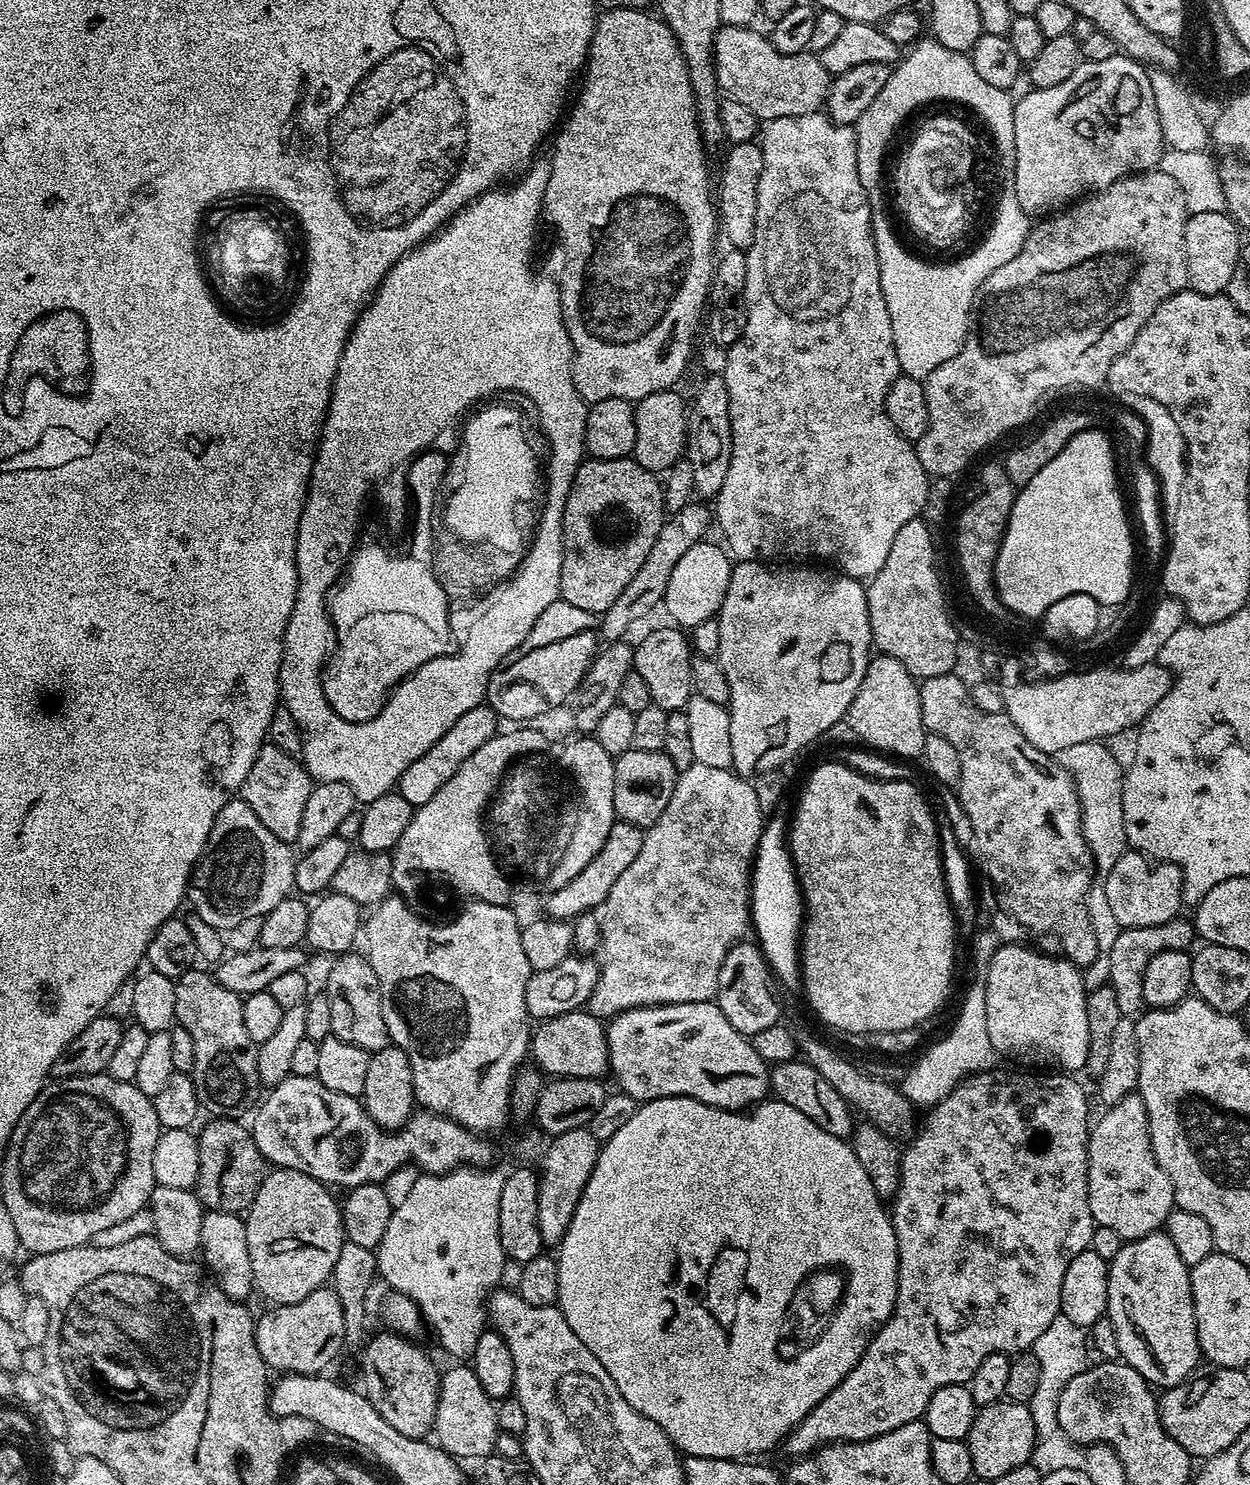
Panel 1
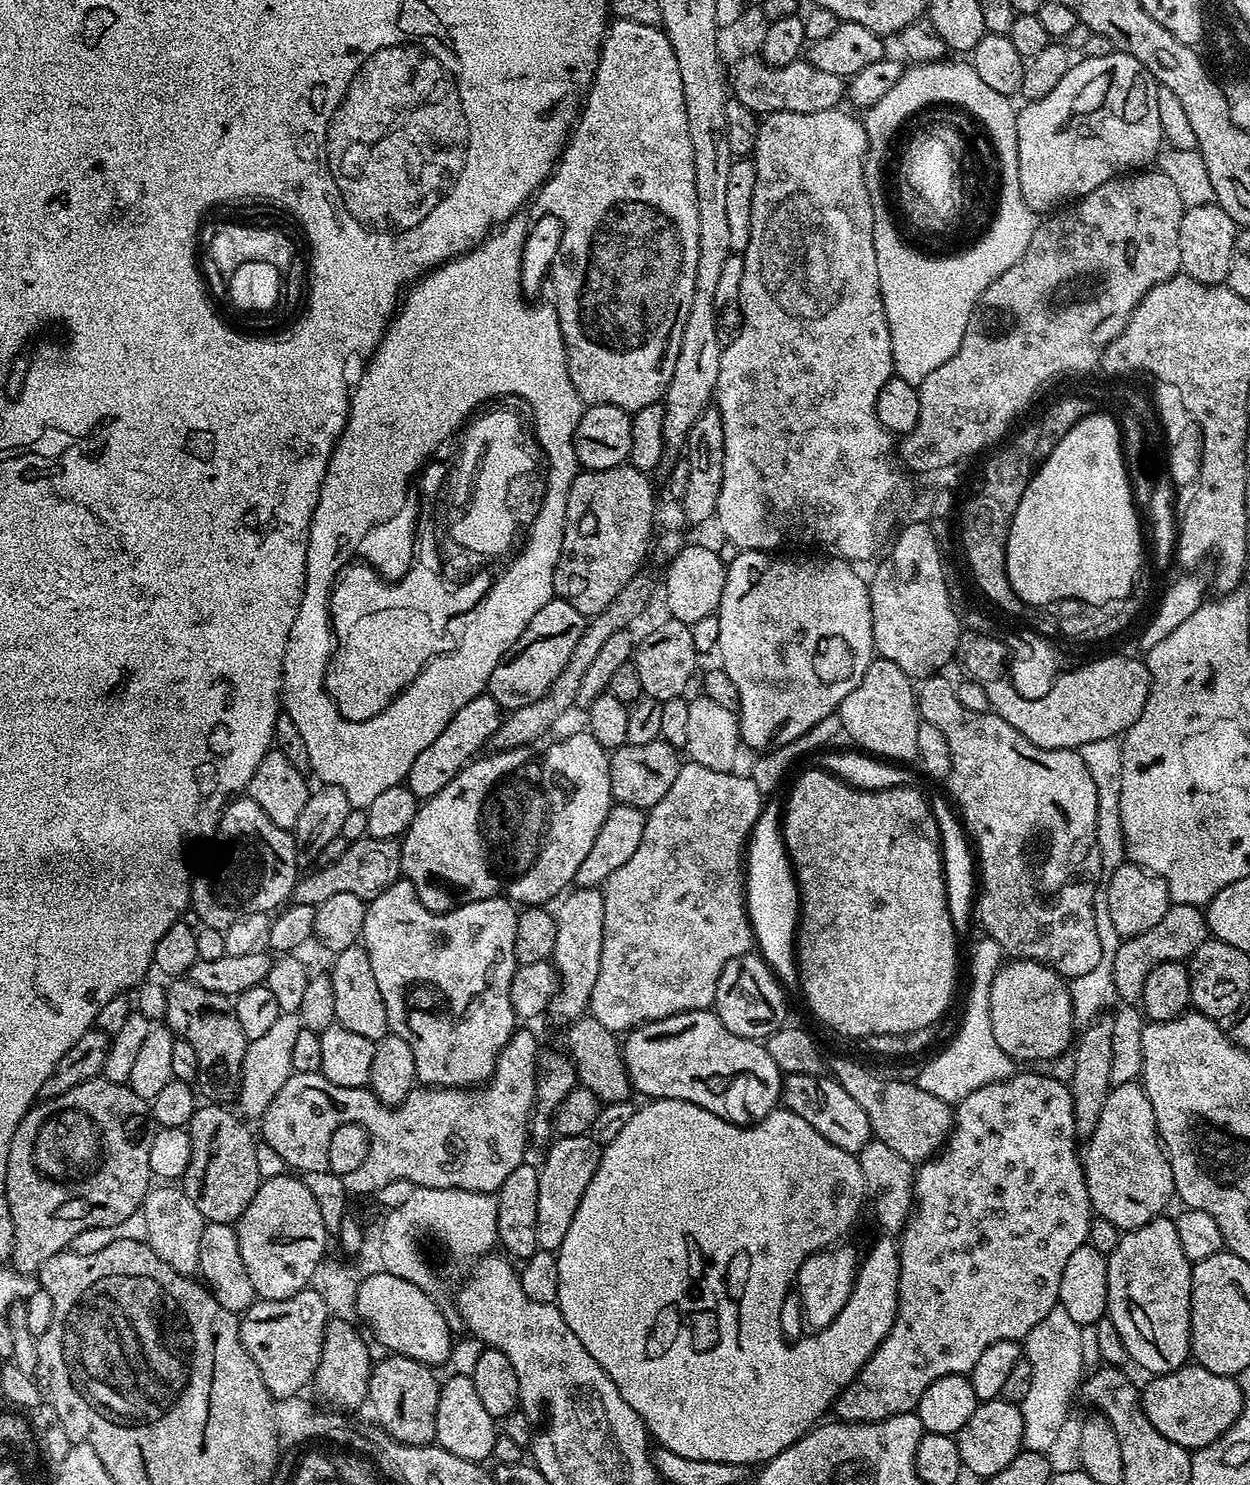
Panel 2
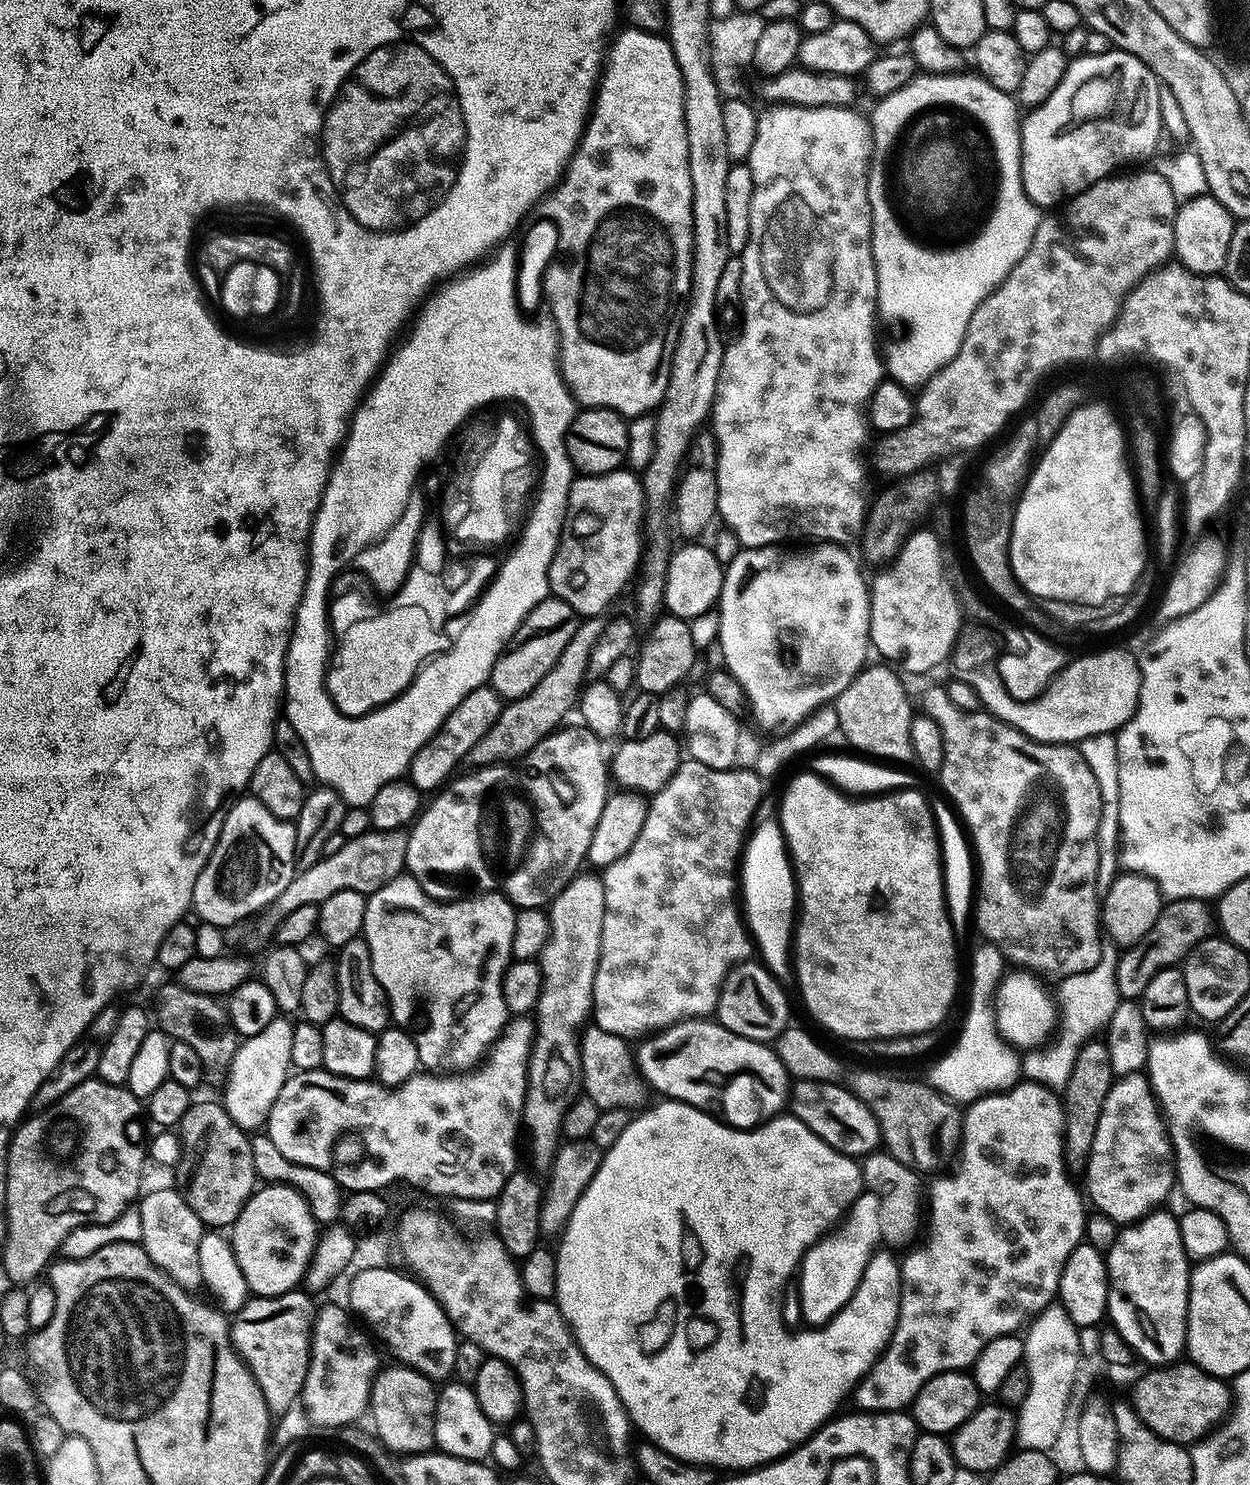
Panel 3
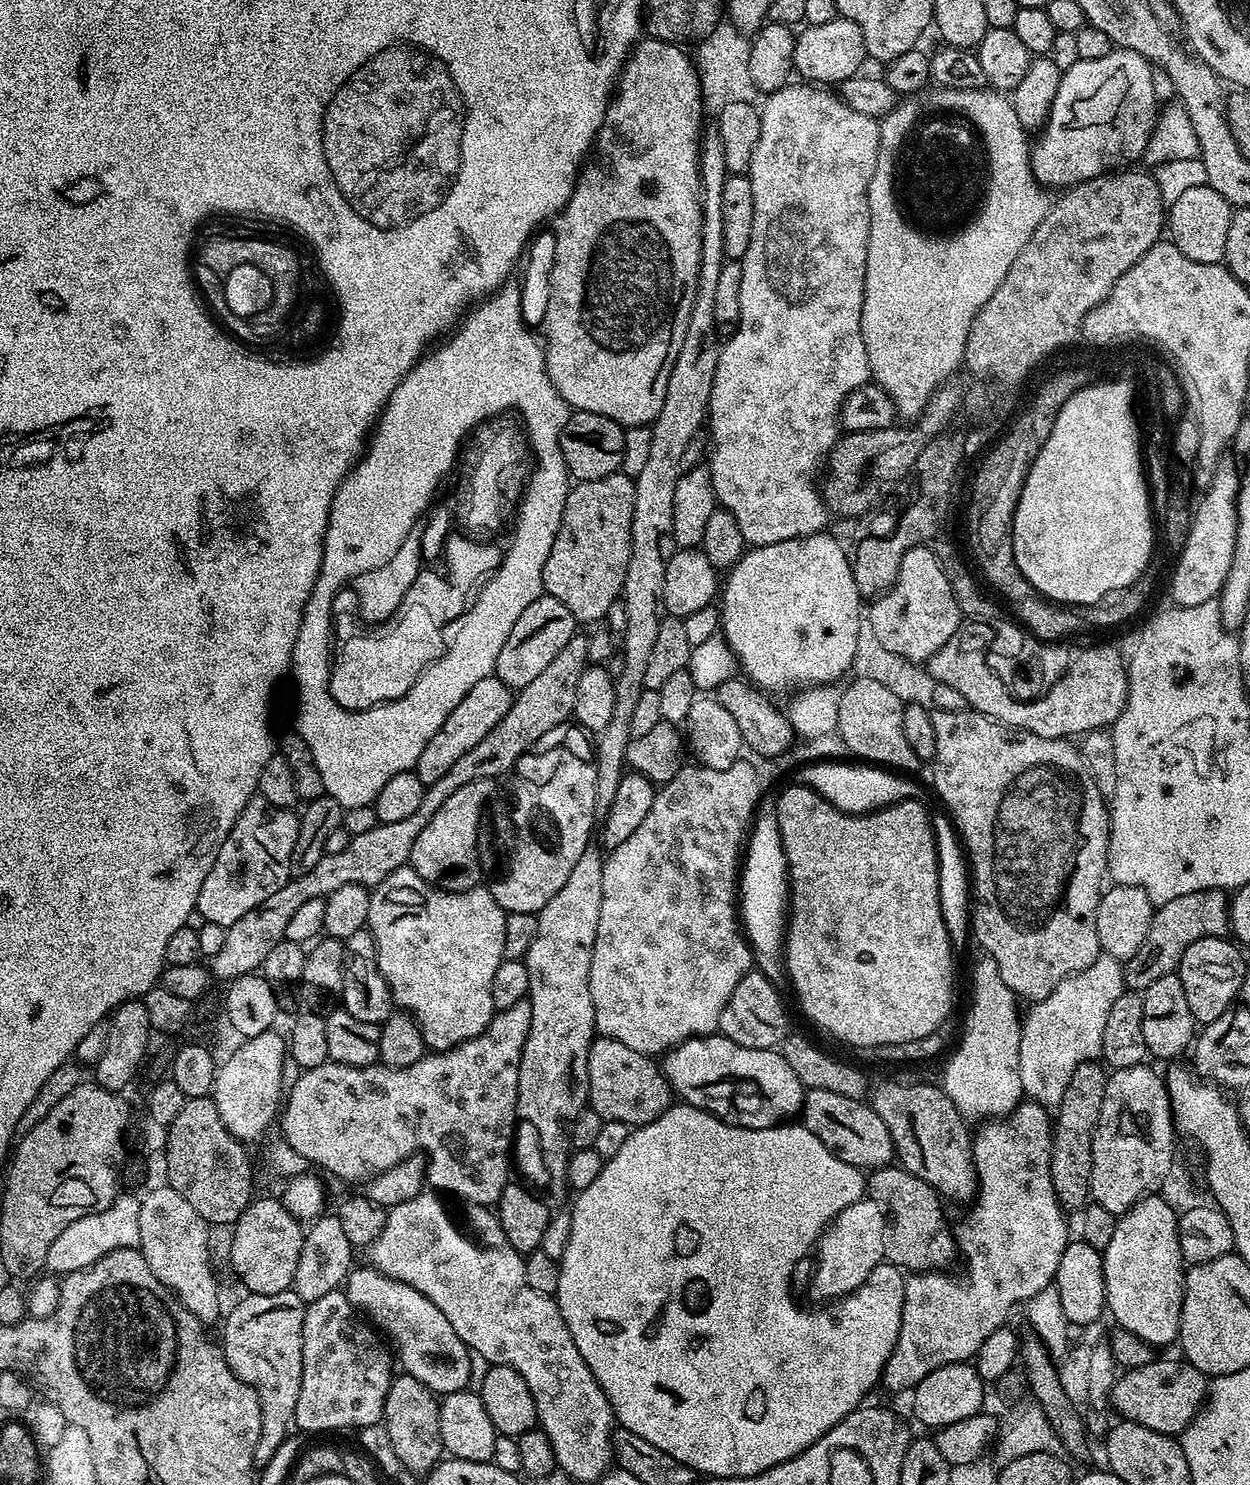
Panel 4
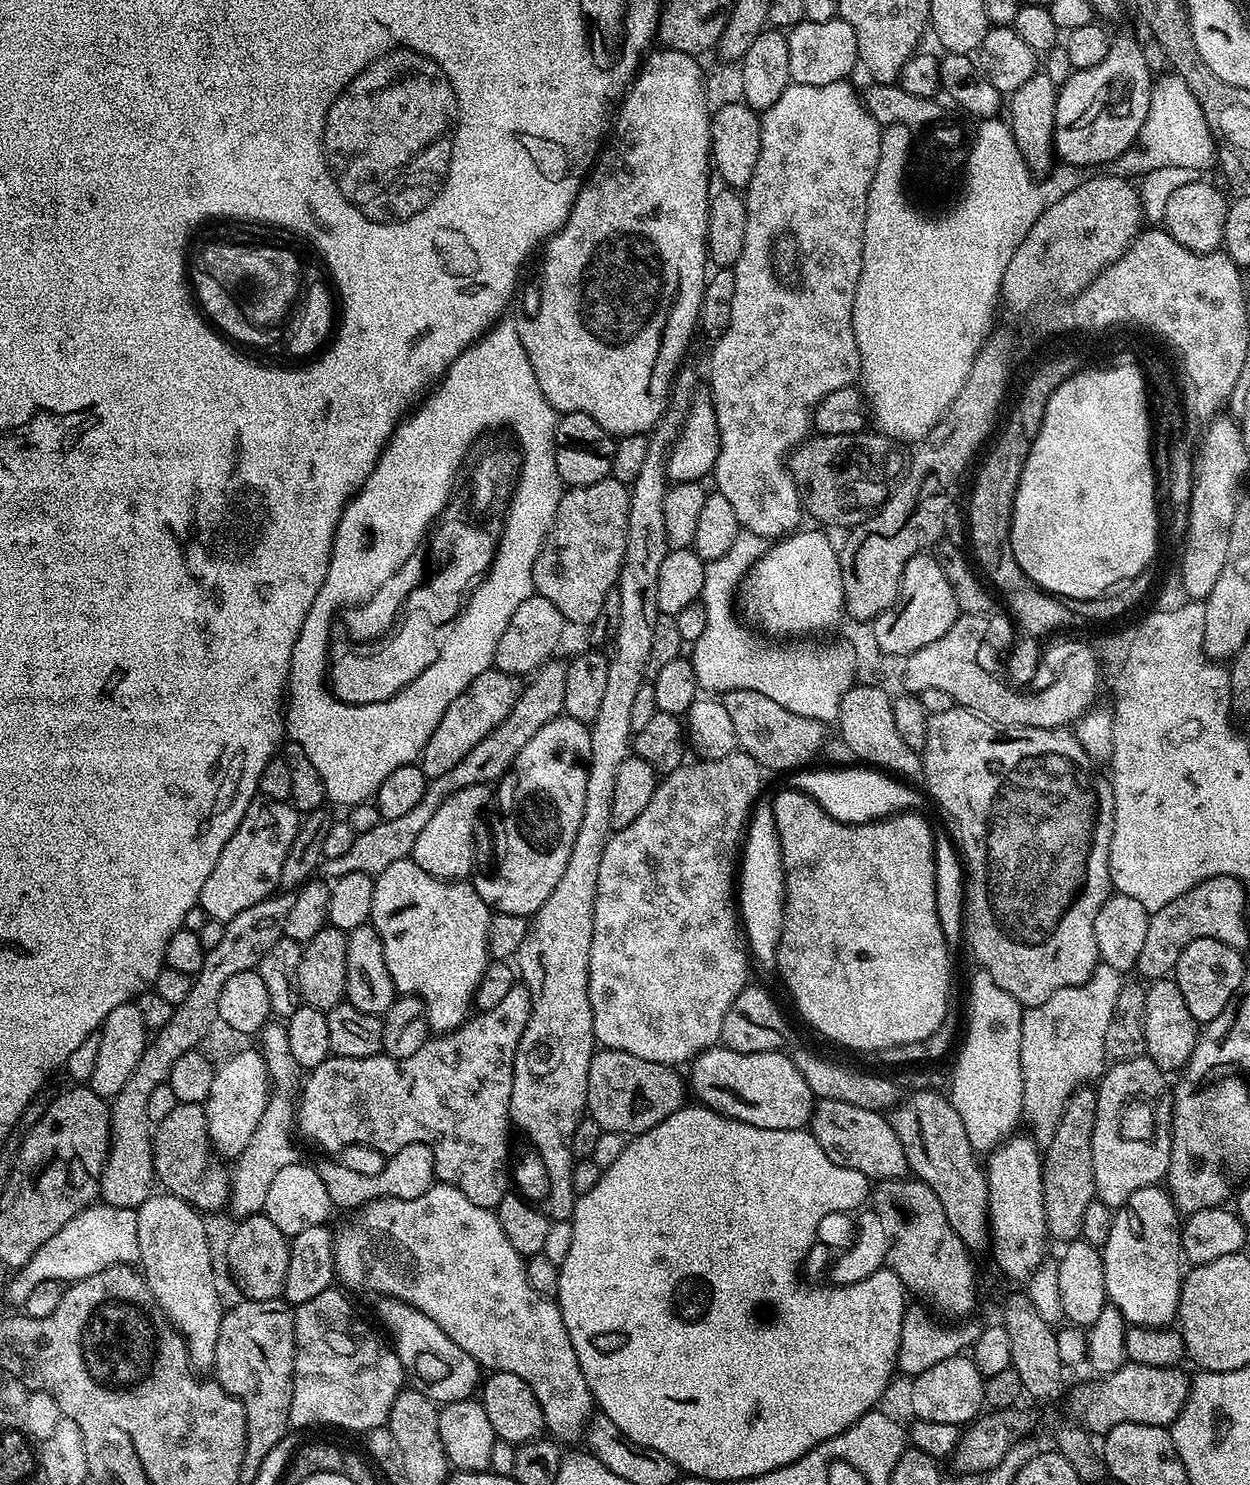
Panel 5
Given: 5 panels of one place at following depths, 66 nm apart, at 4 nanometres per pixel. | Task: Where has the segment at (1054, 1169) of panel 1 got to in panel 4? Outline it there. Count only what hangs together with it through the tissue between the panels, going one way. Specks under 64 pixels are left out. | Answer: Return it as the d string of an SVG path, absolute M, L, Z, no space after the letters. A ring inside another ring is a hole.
M1021 1102L1007 1116L989 1119L977 1127L980 1129L975 1129L972 1157L976 1163L976 1194L970 1204L972 1209L954 1228L956 1247L959 1255L965 1256L964 1272L968 1276L947 1276L947 1271L933 1270L905 1279L902 1326L882 1373L883 1387L896 1392L903 1388L911 1390L930 1370L938 1370L938 1366L971 1361L982 1342L986 1342L994 1330L1005 1327L1007 1320L1004 1319L1016 1303L1027 1305L1034 1294L1055 1281L1058 1262L1062 1262L1062 1250L1066 1250L1070 1233L1065 1209L1060 1206L1058 1194L1054 1194L1054 1182L1050 1178L1053 1127L1053 1117L1044 1105Z

